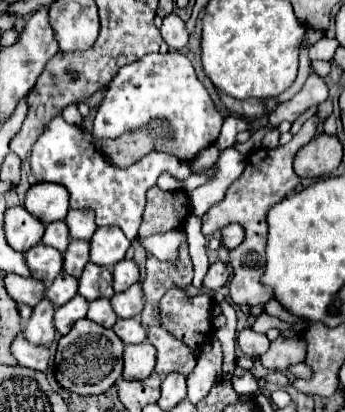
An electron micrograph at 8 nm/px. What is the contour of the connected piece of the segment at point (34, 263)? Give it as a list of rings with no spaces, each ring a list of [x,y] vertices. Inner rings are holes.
[[[36,244],[30,252],[24,254],[26,264],[32,270],[32,276],[50,284],[58,272],[62,272],[62,254],[46,244]]]

